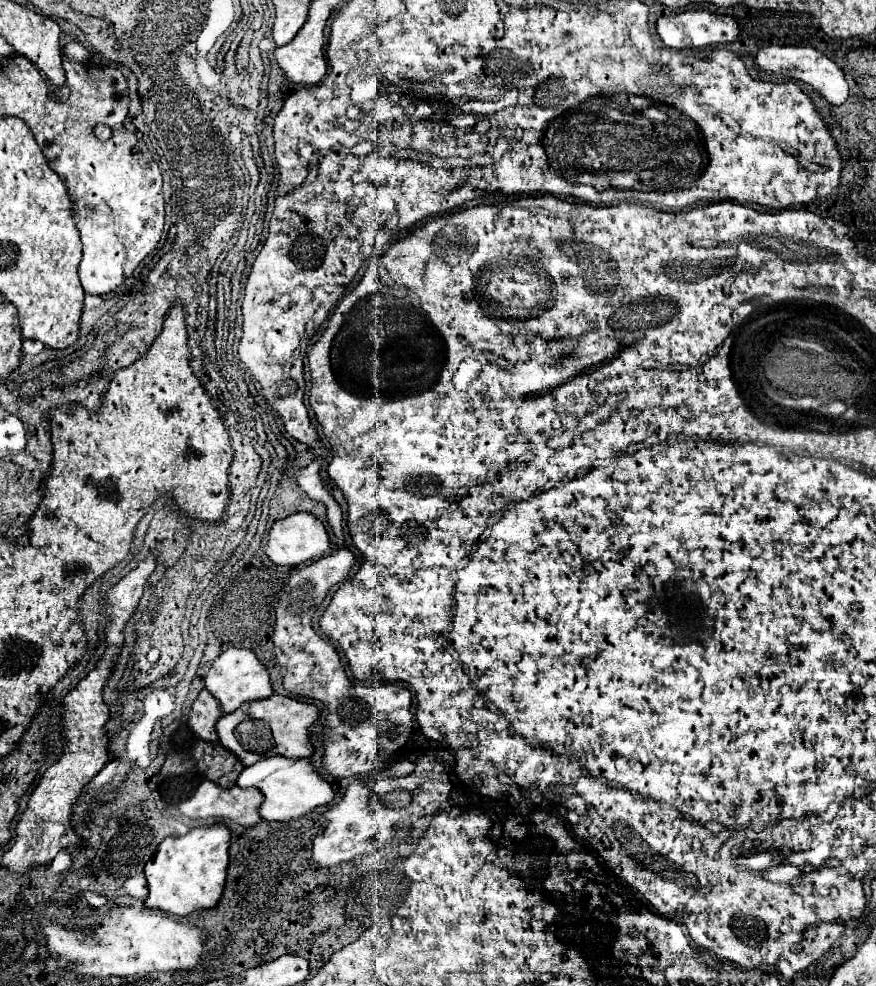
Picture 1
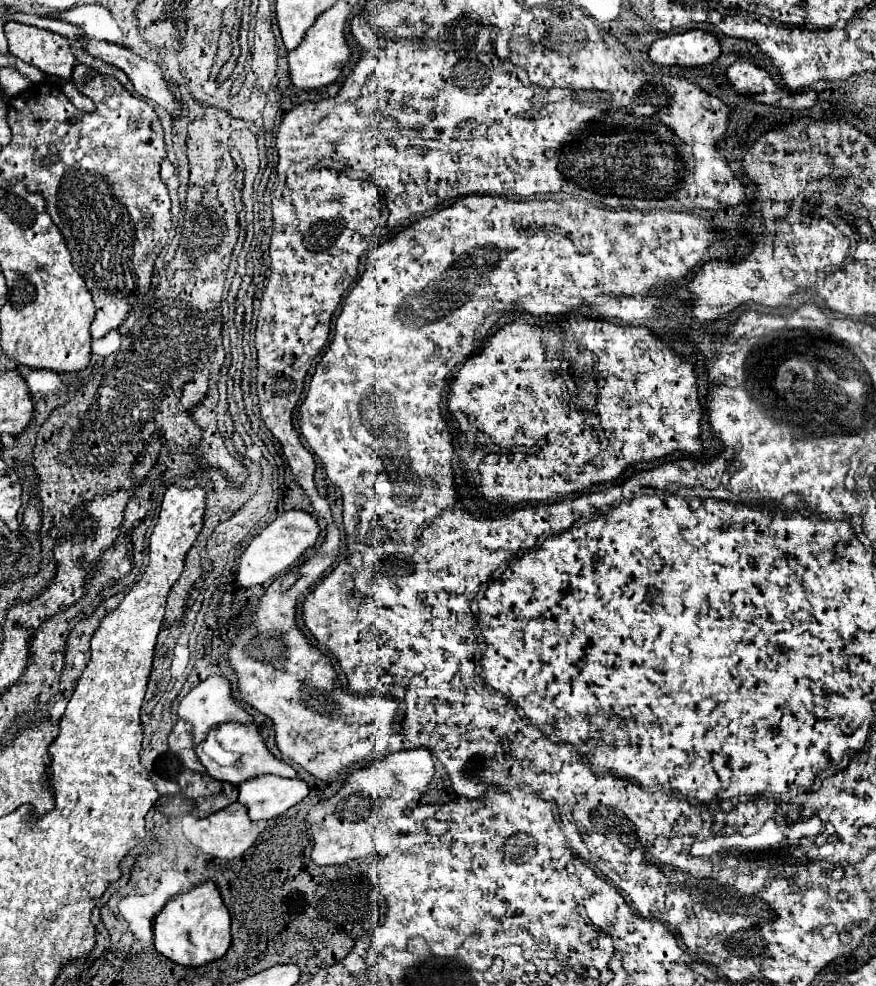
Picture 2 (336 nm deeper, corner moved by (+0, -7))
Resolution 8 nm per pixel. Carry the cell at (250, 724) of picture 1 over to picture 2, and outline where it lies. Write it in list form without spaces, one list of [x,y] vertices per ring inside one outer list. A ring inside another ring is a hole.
[[[225,723],[225,725],[219,725],[219,727],[215,729],[215,735],[217,735],[217,739],[221,741],[221,745],[227,745],[227,749],[239,753],[241,757],[239,757],[233,765],[223,767],[223,765],[219,765],[217,761],[213,761],[213,759],[203,751],[201,745],[197,745],[197,747],[195,747],[197,757],[199,757],[199,761],[205,765],[207,773],[209,773],[211,777],[215,777],[215,779],[219,779],[219,781],[227,781],[227,783],[231,783],[231,785],[241,785],[243,781],[255,779],[255,777],[259,777],[259,775],[297,777],[297,771],[295,771],[291,765],[287,765],[287,763],[283,763],[283,761],[279,761],[279,759],[275,759],[275,757],[271,755],[269,747],[267,747],[267,743],[265,743],[265,739],[263,739],[263,735],[261,735],[261,729],[259,729],[255,723],[243,723],[243,725],[241,725],[241,723]]]

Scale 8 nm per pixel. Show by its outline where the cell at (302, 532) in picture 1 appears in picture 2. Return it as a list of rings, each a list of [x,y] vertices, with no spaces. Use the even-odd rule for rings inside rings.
[[[291,509],[279,515],[273,523],[269,523],[245,549],[245,553],[239,559],[239,583],[243,587],[253,587],[253,585],[263,585],[267,581],[273,581],[279,573],[283,573],[289,565],[293,565],[301,555],[311,549],[317,543],[319,537],[319,525],[313,515],[301,509]]]

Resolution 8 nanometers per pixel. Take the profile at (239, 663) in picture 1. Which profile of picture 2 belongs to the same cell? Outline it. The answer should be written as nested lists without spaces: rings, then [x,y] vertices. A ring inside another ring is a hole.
[[[213,675],[209,679],[205,679],[201,685],[197,685],[193,691],[189,691],[189,695],[181,701],[179,705],[179,717],[185,719],[187,723],[193,725],[193,741],[201,743],[207,733],[211,731],[211,727],[219,725],[219,723],[227,723],[227,721],[239,721],[239,723],[249,723],[253,721],[253,715],[249,715],[233,697],[233,689],[231,689],[231,681],[223,675]]]

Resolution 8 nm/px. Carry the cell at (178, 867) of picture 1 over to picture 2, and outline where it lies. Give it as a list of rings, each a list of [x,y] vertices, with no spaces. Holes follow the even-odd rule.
[[[203,881],[191,887],[191,891],[173,895],[167,901],[167,905],[161,909],[161,913],[155,919],[153,943],[161,955],[173,959],[175,963],[199,967],[225,955],[225,951],[231,945],[229,927],[231,927],[231,917],[221,901],[217,885],[213,881]]]

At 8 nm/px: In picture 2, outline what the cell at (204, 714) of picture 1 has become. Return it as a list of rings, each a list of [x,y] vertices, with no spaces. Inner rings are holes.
[[[179,719],[169,735],[169,749],[183,761],[185,767],[203,773],[205,767],[199,763],[199,757],[195,753],[195,743],[191,741],[191,725],[183,723],[183,719]]]

